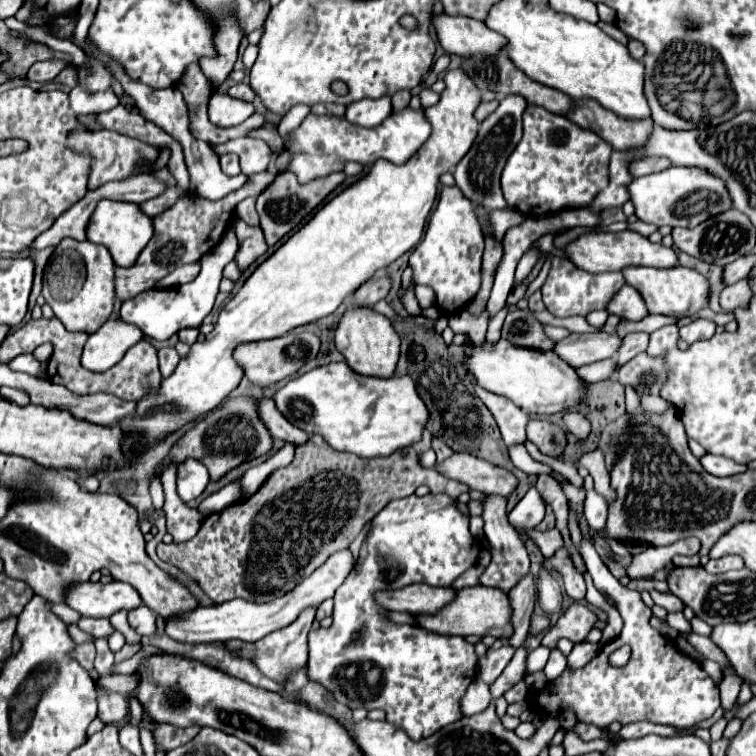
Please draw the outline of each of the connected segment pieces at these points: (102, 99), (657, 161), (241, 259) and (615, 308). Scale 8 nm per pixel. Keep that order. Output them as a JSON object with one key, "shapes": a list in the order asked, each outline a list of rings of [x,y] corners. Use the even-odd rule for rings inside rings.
{"shapes":[[[[76,87],[70,91],[70,105],[78,115],[88,113],[104,113],[118,105],[118,97],[114,91],[96,91],[90,93],[84,87]]],[[[646,157],[646,159],[640,159],[640,161],[632,161],[630,165],[630,173],[634,177],[642,177],[642,175],[650,175],[650,173],[658,173],[658,171],[664,171],[668,169],[672,163],[664,157]]],[[[236,221],[234,225],[236,229],[236,237],[240,241],[240,249],[236,253],[236,263],[240,265],[240,269],[246,269],[248,265],[252,265],[262,253],[266,253],[268,245],[264,241],[264,235],[262,235],[262,229],[260,227],[252,227],[252,225],[246,225],[244,221]]],[[[624,285],[616,291],[616,297],[612,297],[612,301],[606,305],[606,311],[608,315],[618,315],[620,319],[628,321],[640,321],[648,315],[640,293],[636,293],[636,289],[632,289],[630,285]]]]}

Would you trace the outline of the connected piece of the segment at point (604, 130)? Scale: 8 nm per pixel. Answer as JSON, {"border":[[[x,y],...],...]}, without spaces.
{"border":[[[578,101],[576,109],[572,109],[568,117],[576,125],[600,135],[606,143],[612,145],[614,151],[628,151],[644,145],[654,125],[652,119],[626,121],[616,117],[616,113],[608,113],[608,109],[596,105],[596,101]]]}

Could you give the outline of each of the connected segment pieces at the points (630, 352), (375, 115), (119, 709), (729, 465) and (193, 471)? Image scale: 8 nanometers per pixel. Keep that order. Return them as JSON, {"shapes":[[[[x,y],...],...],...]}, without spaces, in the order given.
{"shapes":[[[[644,331],[628,333],[628,335],[624,337],[624,343],[622,343],[622,347],[620,347],[620,351],[618,351],[618,357],[616,357],[618,365],[624,365],[624,363],[628,363],[632,357],[636,357],[638,353],[646,351],[648,341],[650,341],[650,335],[644,333]]],[[[380,97],[376,101],[364,99],[364,101],[354,101],[346,109],[346,119],[350,123],[356,123],[360,127],[376,127],[380,121],[384,121],[392,113],[392,103],[390,97]]],[[[98,691],[98,719],[106,725],[124,721],[128,715],[128,705],[118,693],[100,693]]],[[[704,455],[700,459],[702,467],[710,473],[710,475],[716,475],[716,477],[730,477],[730,475],[736,475],[736,473],[744,473],[748,467],[746,465],[740,465],[728,457],[720,457],[720,455]]],[[[186,459],[178,467],[178,495],[184,503],[198,499],[208,485],[208,469],[196,459]]]]}

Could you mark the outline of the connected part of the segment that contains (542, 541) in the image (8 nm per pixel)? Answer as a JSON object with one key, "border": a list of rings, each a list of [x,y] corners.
{"border":[[[528,529],[526,533],[528,533],[528,539],[534,541],[534,543],[540,547],[540,551],[542,551],[544,557],[552,557],[552,555],[554,555],[558,549],[562,549],[562,545],[564,545],[562,535],[560,535],[558,529],[550,529],[550,531]]]}

